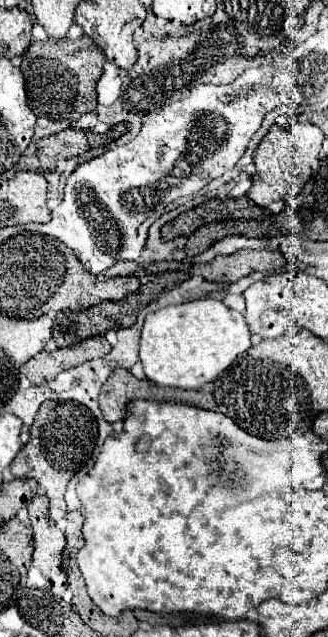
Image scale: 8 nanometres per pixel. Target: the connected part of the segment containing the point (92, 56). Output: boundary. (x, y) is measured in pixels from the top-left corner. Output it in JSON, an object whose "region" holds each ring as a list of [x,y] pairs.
{"region":[[[80,37],[80,39],[46,39],[42,43],[32,41],[30,49],[22,55],[22,73],[26,79],[26,89],[28,89],[28,105],[38,117],[38,121],[74,121],[74,117],[82,117],[82,113],[90,113],[94,109],[94,93],[100,93],[100,83],[96,83],[102,75],[102,65],[106,57],[100,47],[90,41],[90,37]]]}

